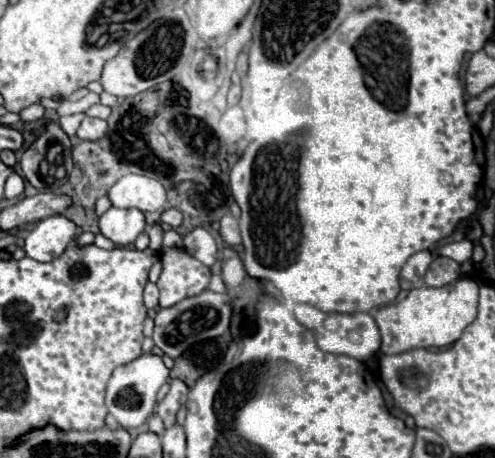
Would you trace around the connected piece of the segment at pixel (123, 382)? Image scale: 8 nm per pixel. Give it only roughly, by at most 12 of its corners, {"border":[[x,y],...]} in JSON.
{"border":[[162,357],[114,369],[106,407],[124,429],[152,415],[168,381]]}

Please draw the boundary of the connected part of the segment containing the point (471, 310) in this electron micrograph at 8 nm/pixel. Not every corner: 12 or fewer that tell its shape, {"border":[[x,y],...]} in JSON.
{"border":[[478,283],[412,289],[378,307],[382,355],[452,345]]}

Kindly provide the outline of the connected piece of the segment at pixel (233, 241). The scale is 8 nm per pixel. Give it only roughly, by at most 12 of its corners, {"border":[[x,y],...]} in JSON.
{"border":[[220,219],[220,235],[232,247],[240,245],[238,221]]}

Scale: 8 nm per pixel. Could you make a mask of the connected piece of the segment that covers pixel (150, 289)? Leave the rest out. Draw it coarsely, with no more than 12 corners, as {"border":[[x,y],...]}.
{"border":[[154,283],[144,289],[144,305],[158,309],[158,289]]}

